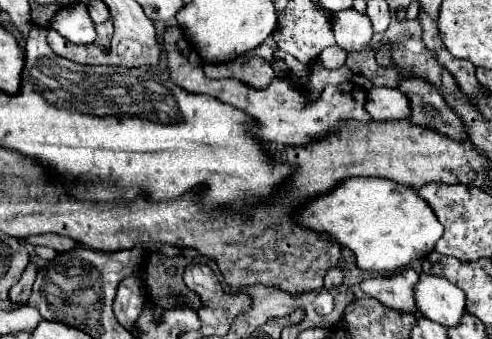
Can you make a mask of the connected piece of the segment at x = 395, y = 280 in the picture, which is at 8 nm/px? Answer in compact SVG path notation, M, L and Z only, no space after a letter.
M407 268L401 274L393 274L393 276L365 278L361 282L361 288L365 294L369 294L371 298L377 298L379 302L383 302L393 310L413 312L415 300L411 298L411 290L417 280L419 280L419 274L413 268Z

